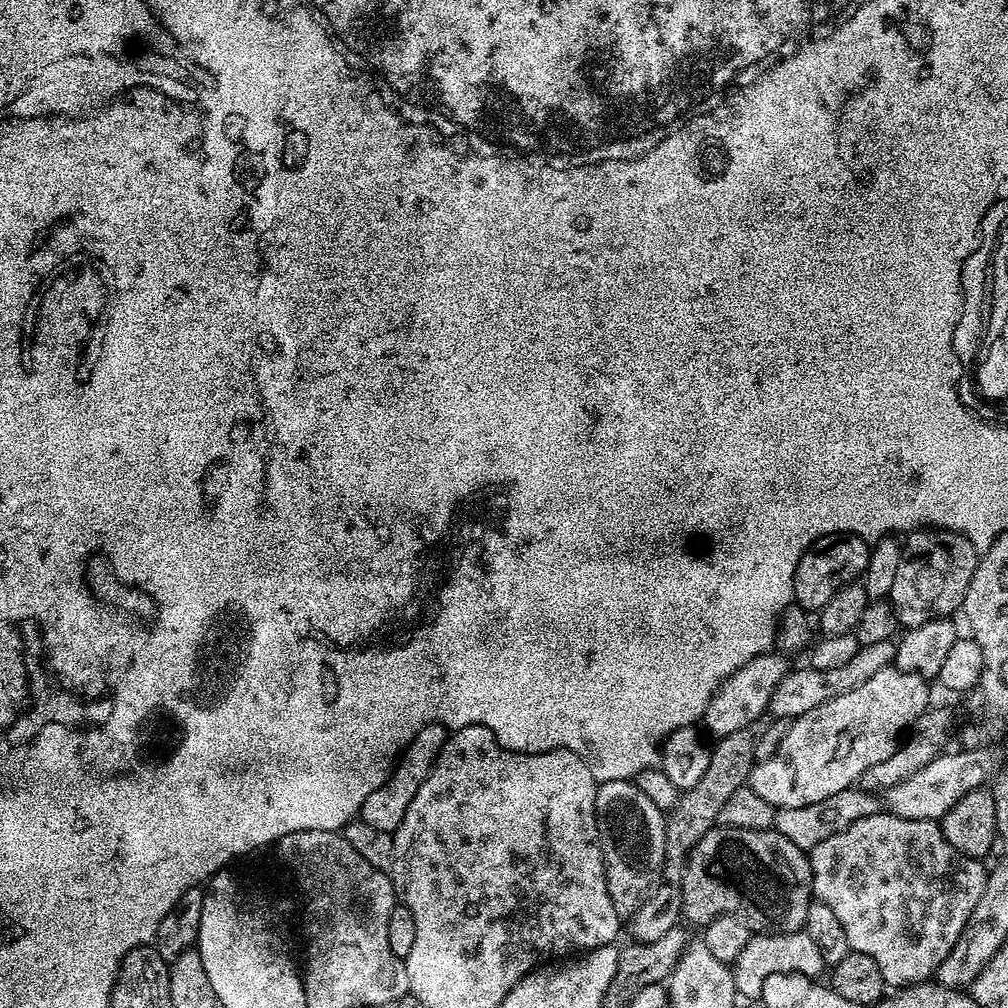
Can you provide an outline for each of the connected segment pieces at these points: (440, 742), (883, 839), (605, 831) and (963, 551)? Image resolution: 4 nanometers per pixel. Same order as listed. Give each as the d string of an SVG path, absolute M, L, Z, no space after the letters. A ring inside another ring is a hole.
M427 724L422 726L422 730L418 730L418 734L414 734L414 738L400 753L392 773L388 775L388 781L378 790L374 790L374 794L370 794L366 802L362 802L358 816L366 822L366 826L374 826L376 830L383 832L395 832L402 818L406 818L406 809L410 806L410 802L414 802L418 786L422 786L422 782L430 774L449 735L449 729L443 724Z
M887 810L875 812L873 816L858 818L848 828L830 834L828 838L811 848L810 859L813 897L826 902L826 906L834 910L838 922L842 922L842 930L846 930L846 942L849 949L866 954L866 958L874 958L874 962L878 962L878 970L882 970L882 978L888 986L907 986L919 980L926 982L935 977L938 966L942 966L944 959L954 950L954 942L958 942L958 934L962 934L974 906L978 904L978 898L982 898L982 890L986 890L986 878L988 877L988 868L980 865L983 863L979 859L960 855L954 850L954 846L950 846L950 842L946 842L937 821L911 820L894 816Z
M605 780L596 789L596 825L604 852L606 886L616 912L631 917L661 879L666 850L665 813L632 780Z
M925 526L907 533L902 540L898 574L894 574L894 586L890 593L890 603L897 621L911 630L927 620L951 617L951 612L955 608L957 611L964 603L977 559L977 548L961 532Z

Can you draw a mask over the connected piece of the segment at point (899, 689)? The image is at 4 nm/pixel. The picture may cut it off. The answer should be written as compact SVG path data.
M895 666L878 670L873 676L866 678L866 682L854 686L849 692L822 702L822 706L791 721L785 727L788 729L785 730L776 753L766 757L761 764L751 765L747 785L776 810L810 806L853 787L859 781L860 775L870 770L870 766L886 762L886 758L896 752L901 737L929 711L928 684L929 681L925 677Z

